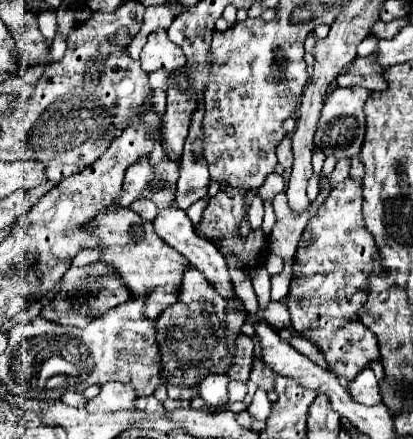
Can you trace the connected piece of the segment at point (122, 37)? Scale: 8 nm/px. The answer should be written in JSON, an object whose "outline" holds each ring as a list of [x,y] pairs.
{"outline":[[[119,27],[119,29],[117,29],[117,33],[109,35],[109,43],[111,43],[111,45],[115,45],[115,47],[127,47],[133,39],[135,39],[135,35],[133,35],[133,33],[129,33],[129,31],[127,31],[127,27]]]}

